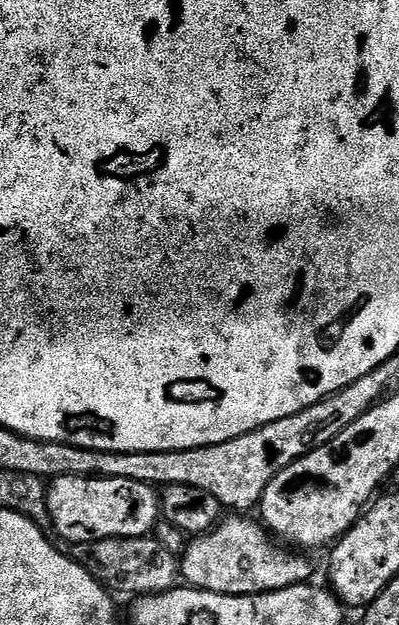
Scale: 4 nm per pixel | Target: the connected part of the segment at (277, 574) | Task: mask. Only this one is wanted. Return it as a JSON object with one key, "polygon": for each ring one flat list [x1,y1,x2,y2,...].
{"polygon":[[250,517,230,518,220,523,209,535,197,536,187,546,180,559,180,575,189,586,196,587,199,591,211,591,221,595,262,595,266,591,286,590,298,583,311,582,310,574,313,573,314,567,306,560,309,558,305,554,287,549,275,540,261,522,253,523]]}

